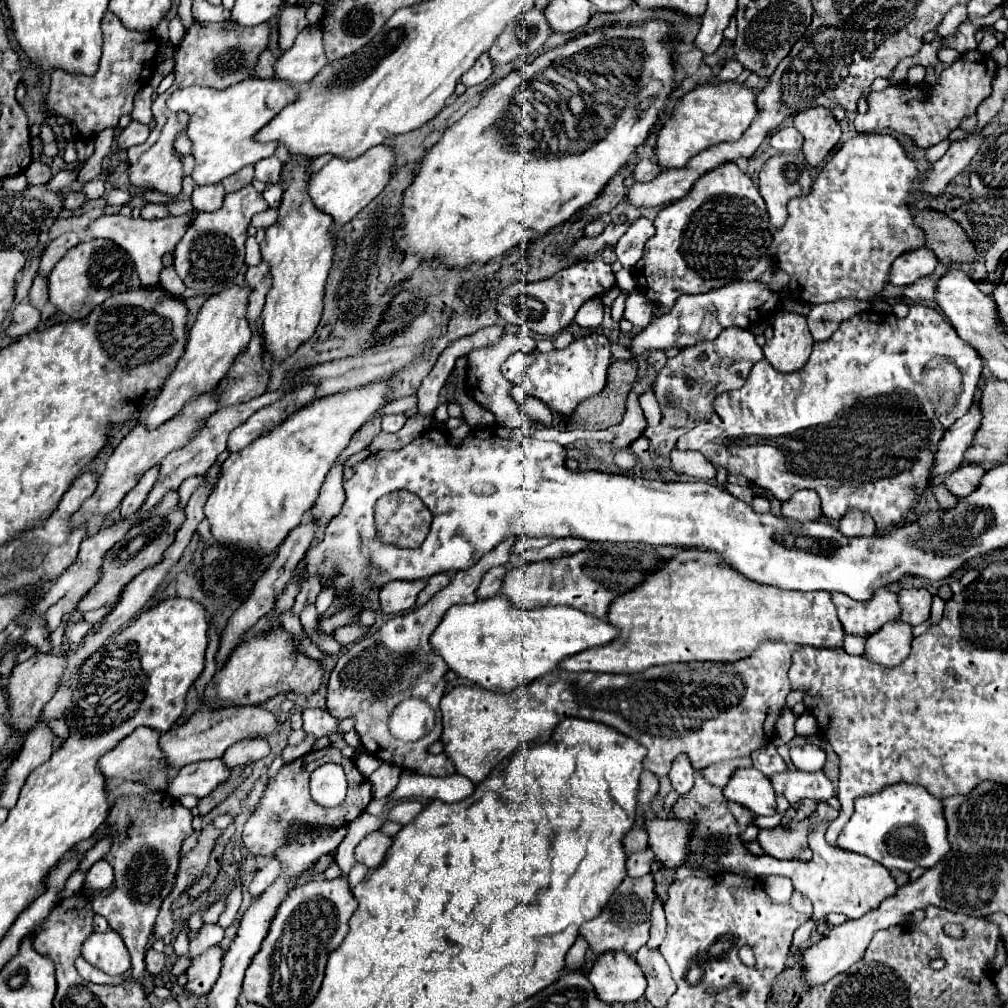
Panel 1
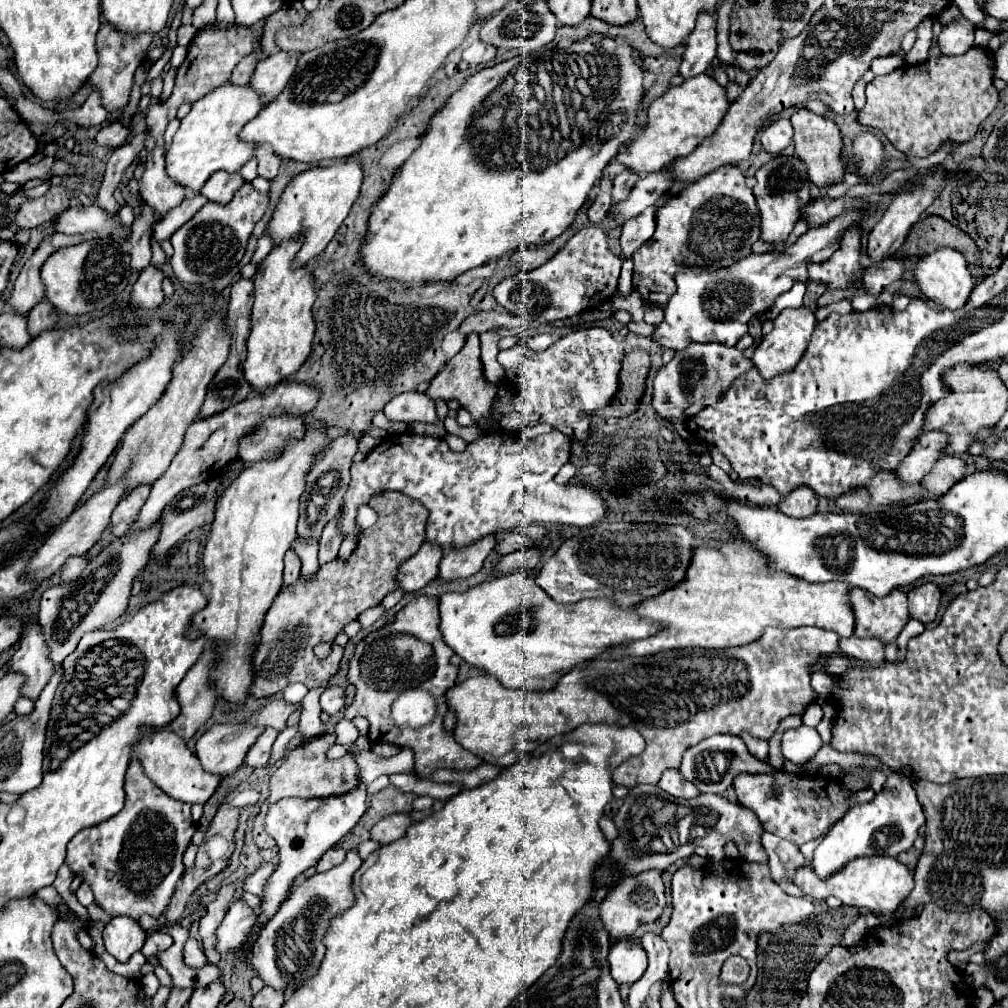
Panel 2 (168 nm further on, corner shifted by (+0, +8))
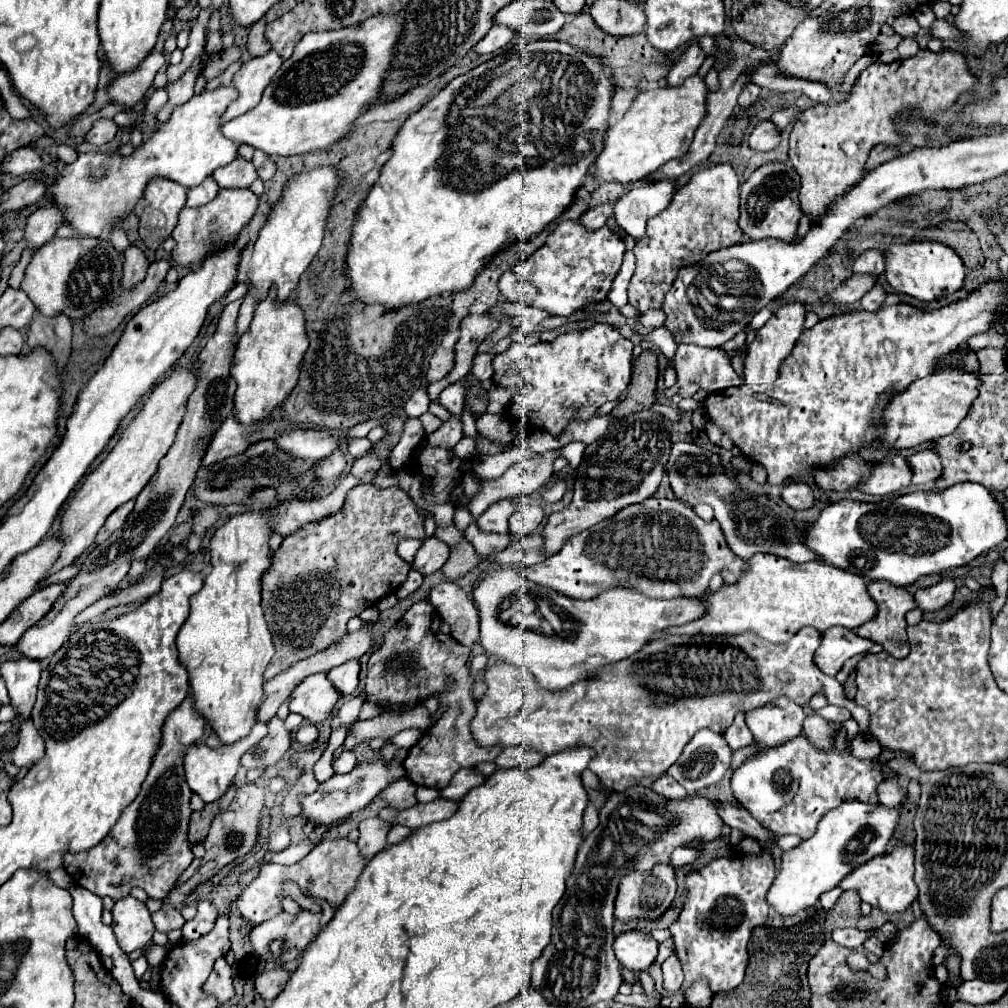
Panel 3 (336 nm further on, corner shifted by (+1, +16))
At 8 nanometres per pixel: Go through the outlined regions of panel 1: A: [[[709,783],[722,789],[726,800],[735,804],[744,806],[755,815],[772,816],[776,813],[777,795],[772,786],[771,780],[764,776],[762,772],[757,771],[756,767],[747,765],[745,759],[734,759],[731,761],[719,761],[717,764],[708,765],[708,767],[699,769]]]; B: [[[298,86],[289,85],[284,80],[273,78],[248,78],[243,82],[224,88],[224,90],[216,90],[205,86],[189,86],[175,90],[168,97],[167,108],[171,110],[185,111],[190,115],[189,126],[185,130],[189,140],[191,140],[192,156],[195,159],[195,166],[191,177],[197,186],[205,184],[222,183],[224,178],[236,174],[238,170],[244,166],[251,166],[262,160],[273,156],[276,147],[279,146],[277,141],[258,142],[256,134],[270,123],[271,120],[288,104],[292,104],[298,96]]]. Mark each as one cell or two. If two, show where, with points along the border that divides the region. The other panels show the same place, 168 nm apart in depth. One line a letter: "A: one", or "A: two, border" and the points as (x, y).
A: two, border (747, 765), (737, 768), (729, 776), (722, 789)
B: one

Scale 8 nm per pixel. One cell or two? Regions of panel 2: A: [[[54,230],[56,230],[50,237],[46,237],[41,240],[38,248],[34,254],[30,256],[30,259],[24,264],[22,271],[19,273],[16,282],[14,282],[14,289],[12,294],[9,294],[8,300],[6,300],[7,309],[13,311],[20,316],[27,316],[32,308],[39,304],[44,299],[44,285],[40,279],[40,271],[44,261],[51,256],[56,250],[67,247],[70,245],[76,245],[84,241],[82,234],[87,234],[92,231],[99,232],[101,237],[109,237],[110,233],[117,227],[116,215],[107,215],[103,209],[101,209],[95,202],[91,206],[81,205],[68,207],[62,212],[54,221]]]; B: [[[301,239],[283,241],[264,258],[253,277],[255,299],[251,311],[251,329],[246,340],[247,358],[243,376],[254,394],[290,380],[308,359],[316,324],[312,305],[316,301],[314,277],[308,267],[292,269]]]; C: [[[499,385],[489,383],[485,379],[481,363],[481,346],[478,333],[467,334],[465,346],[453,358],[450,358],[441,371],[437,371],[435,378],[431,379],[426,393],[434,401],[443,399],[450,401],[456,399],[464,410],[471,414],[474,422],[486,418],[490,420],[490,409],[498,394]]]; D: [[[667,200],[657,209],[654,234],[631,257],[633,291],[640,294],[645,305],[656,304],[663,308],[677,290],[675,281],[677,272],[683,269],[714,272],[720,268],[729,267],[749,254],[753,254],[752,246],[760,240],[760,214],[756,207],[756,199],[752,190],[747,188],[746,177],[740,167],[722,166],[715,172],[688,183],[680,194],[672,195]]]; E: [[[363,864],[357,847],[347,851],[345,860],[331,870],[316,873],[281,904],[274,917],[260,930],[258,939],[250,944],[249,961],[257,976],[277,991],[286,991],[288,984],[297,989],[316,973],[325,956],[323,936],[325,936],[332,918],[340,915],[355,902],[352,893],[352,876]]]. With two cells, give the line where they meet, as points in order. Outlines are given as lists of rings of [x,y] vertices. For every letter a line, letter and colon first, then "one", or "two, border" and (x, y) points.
A: two, border (55, 232), (68, 234), (81, 234)
B: one
C: one
D: one
E: one

